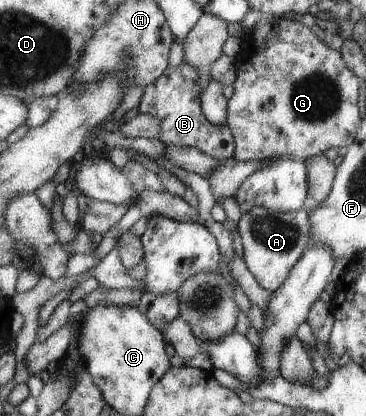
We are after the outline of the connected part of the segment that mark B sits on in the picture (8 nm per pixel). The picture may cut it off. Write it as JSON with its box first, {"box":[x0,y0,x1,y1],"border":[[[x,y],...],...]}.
{"box":[139,63,234,161],"border":[[[189,63],[167,69],[164,76],[144,88],[139,114],[151,115],[161,121],[159,139],[167,147],[185,147],[202,150],[221,161],[234,158],[233,131],[225,125],[215,125],[206,118],[201,103],[202,87],[198,83],[198,72]]]}

